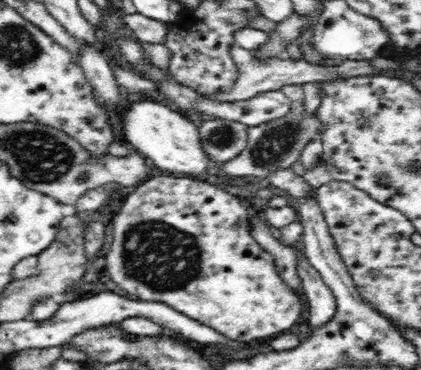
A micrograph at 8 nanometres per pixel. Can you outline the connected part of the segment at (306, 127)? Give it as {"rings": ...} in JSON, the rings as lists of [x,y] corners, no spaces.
{"rings":[[[302,84],[286,85],[281,88],[281,91],[290,99],[290,112],[282,118],[276,118],[258,126],[248,128],[248,140],[246,148],[225,163],[212,164],[212,167],[217,167],[218,171],[224,171],[228,176],[245,177],[258,176],[265,180],[267,176],[276,169],[290,169],[299,158],[302,149],[308,142],[316,137],[320,138],[323,122],[318,120],[315,112],[305,112],[306,101],[304,100],[304,90]]]}

